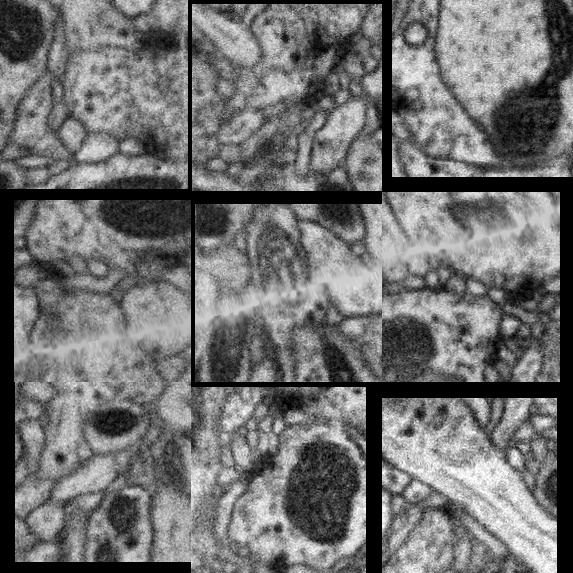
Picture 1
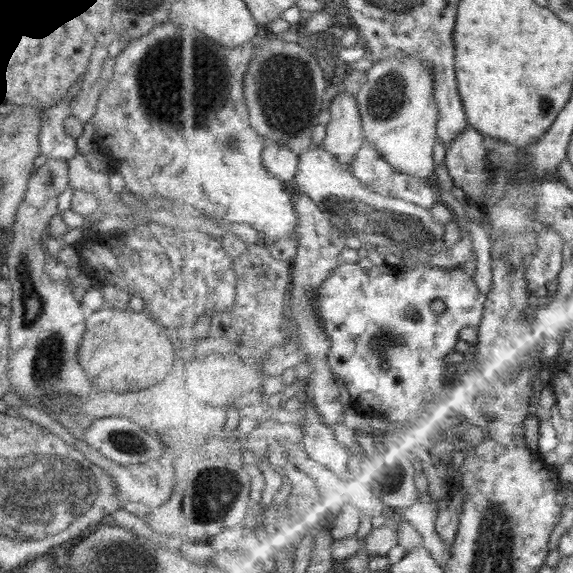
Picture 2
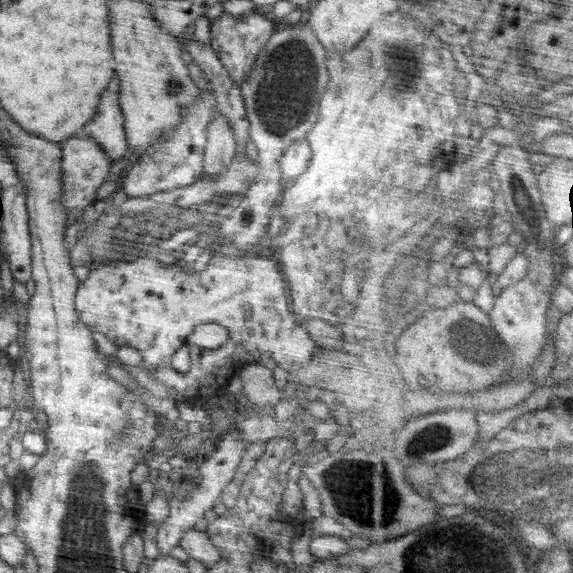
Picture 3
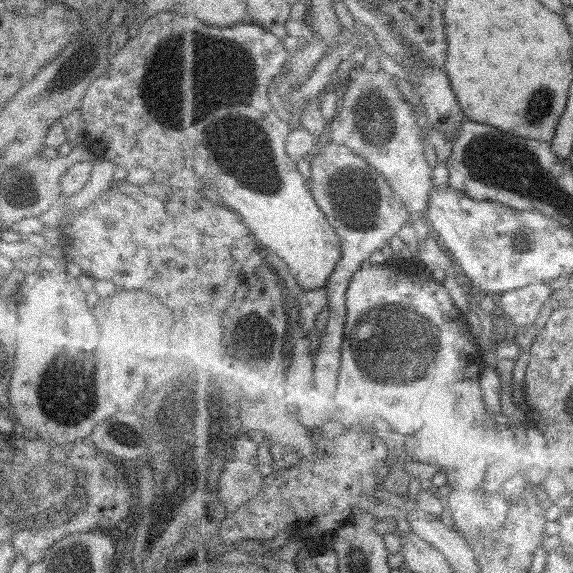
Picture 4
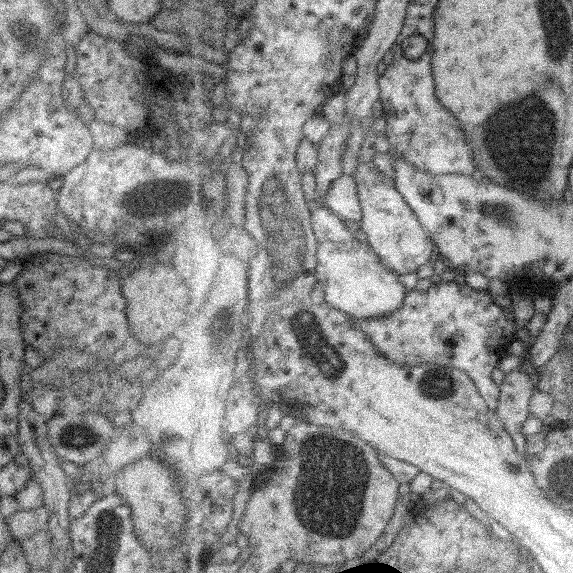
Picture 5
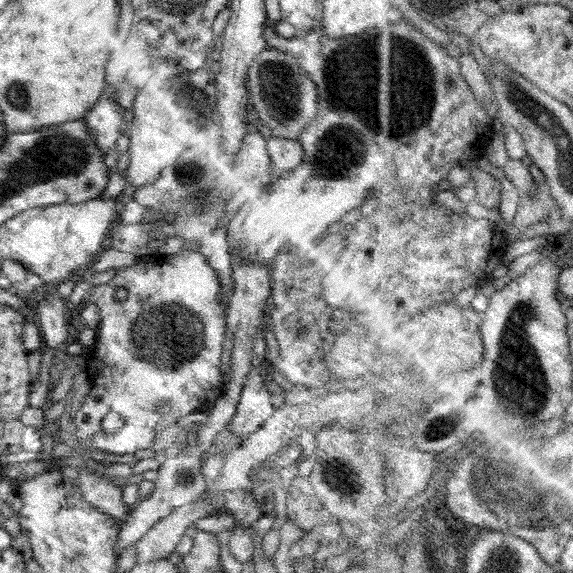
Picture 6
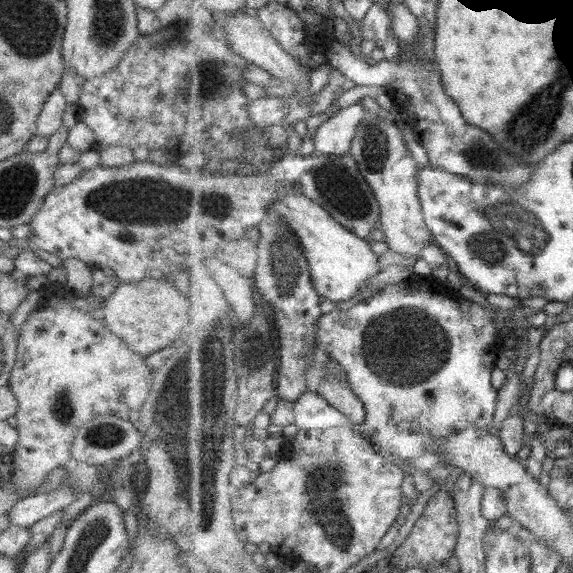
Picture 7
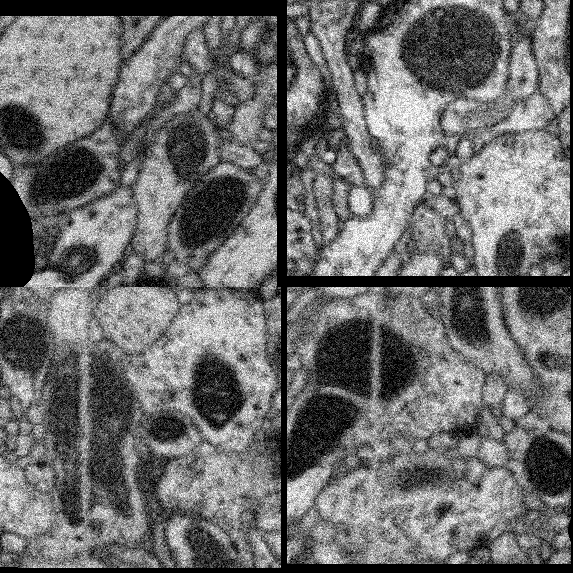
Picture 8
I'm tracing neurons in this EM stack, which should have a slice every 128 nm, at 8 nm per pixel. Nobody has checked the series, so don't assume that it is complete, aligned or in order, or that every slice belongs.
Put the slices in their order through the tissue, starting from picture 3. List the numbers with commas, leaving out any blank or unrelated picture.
3, 2, 6, 4, 8, 7, 1, 5

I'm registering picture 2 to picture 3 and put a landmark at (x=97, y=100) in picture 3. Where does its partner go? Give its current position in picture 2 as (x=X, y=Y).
(x=468, y=106)

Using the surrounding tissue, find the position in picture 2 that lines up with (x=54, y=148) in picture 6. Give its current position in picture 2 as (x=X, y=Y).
(x=505, y=160)

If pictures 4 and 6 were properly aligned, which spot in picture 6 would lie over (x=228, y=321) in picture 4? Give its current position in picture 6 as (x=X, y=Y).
(x=332, y=316)

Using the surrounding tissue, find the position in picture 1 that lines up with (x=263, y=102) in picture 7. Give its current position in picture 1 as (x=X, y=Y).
(x=256, y=108)

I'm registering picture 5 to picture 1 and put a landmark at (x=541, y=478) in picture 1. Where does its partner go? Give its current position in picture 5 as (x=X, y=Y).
(x=550, y=465)

